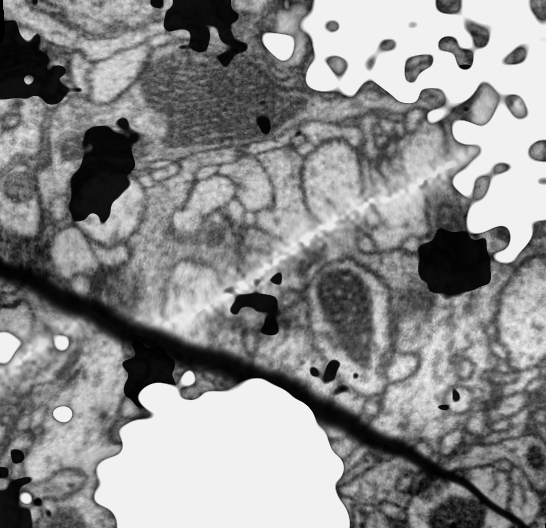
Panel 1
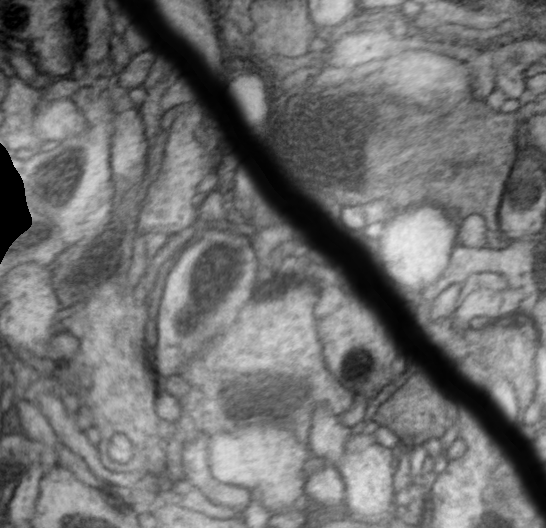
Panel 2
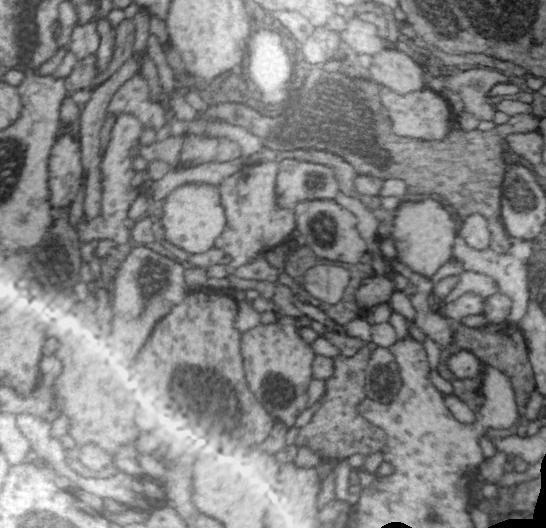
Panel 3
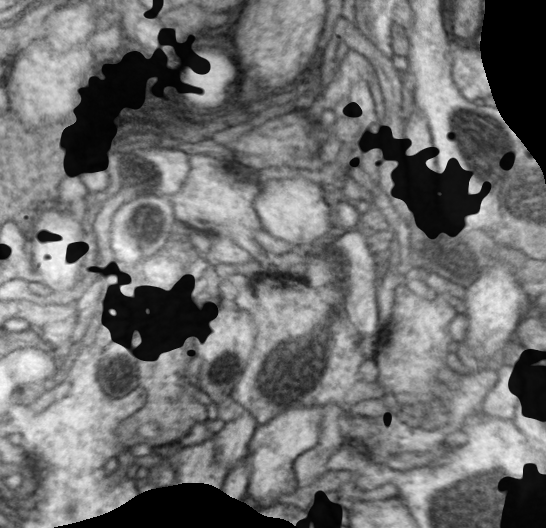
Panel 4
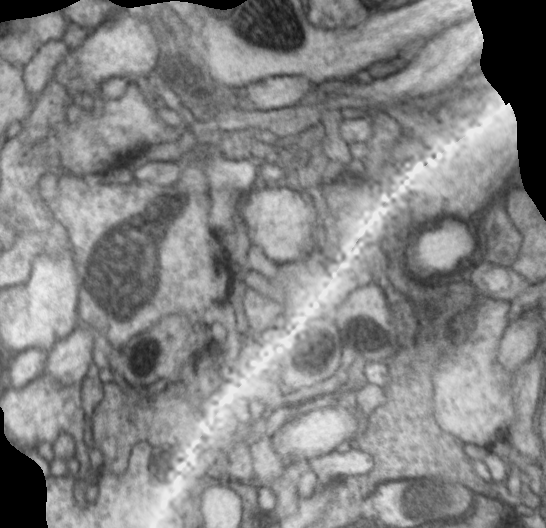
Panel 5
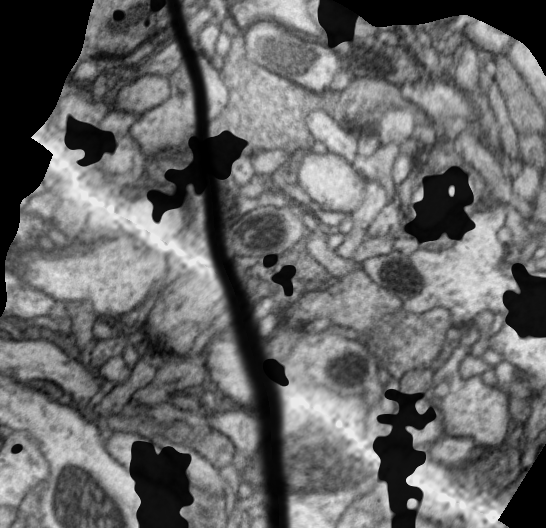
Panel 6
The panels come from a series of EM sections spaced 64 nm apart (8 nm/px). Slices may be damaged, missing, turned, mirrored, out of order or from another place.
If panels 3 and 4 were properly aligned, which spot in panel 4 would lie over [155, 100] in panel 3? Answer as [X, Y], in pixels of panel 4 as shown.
[336, 81]

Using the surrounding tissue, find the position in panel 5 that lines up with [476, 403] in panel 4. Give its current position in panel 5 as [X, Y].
[41, 95]

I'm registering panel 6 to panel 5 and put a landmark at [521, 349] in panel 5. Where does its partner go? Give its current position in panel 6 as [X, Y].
[153, 84]

